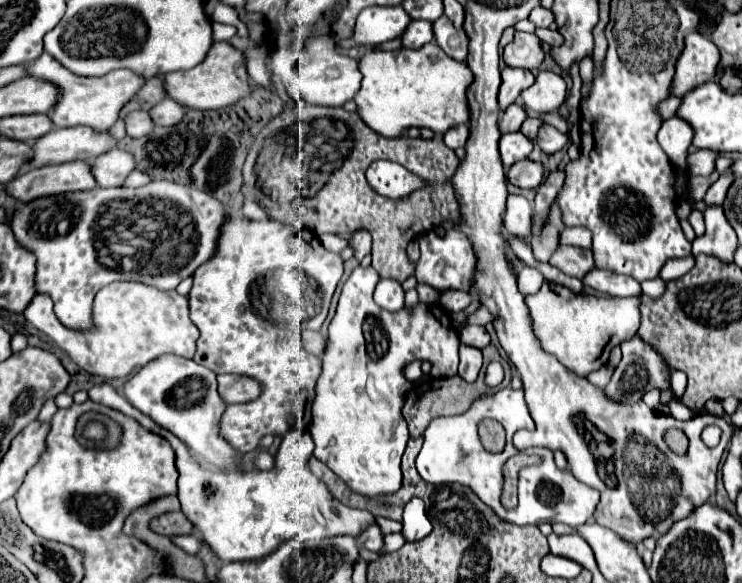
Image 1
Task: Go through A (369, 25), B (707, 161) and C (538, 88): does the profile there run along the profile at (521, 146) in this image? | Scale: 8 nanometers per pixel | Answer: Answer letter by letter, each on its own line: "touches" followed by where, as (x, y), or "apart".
A: apart
B: apart
C: apart

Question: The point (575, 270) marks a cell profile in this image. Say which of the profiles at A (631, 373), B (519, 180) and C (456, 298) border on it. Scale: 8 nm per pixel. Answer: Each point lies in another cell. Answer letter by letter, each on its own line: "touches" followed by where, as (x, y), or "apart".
A: apart
B: apart
C: apart

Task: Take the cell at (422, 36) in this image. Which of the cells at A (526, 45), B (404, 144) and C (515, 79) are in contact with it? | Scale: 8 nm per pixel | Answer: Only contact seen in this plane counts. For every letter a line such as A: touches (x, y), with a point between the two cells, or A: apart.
A: apart
B: apart
C: apart

